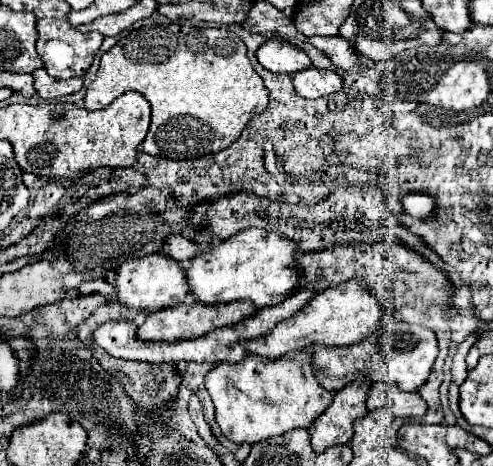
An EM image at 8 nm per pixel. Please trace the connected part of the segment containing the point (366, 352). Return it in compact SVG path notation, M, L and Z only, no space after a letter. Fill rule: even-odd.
M397 322L393 326L379 328L377 332L373 332L371 336L353 346L317 348L313 352L311 364L317 382L329 392L341 390L345 384L353 382L359 376L365 376L371 382L387 382L399 386L403 392L417 392L427 380L431 366L437 358L437 352L439 352L437 338L429 328Z

